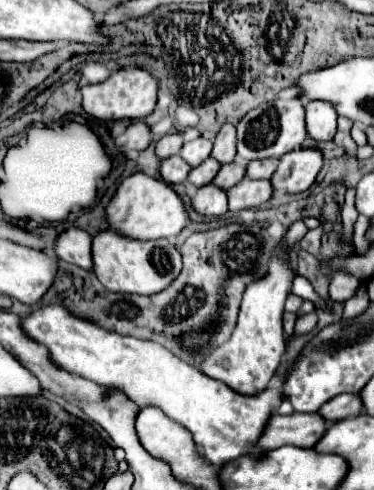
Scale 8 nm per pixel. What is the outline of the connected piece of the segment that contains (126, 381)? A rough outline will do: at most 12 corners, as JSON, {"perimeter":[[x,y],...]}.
{"perimeter":[[56,304],[22,318],[62,370],[154,404],[210,464],[264,456],[282,390],[242,396]]}

